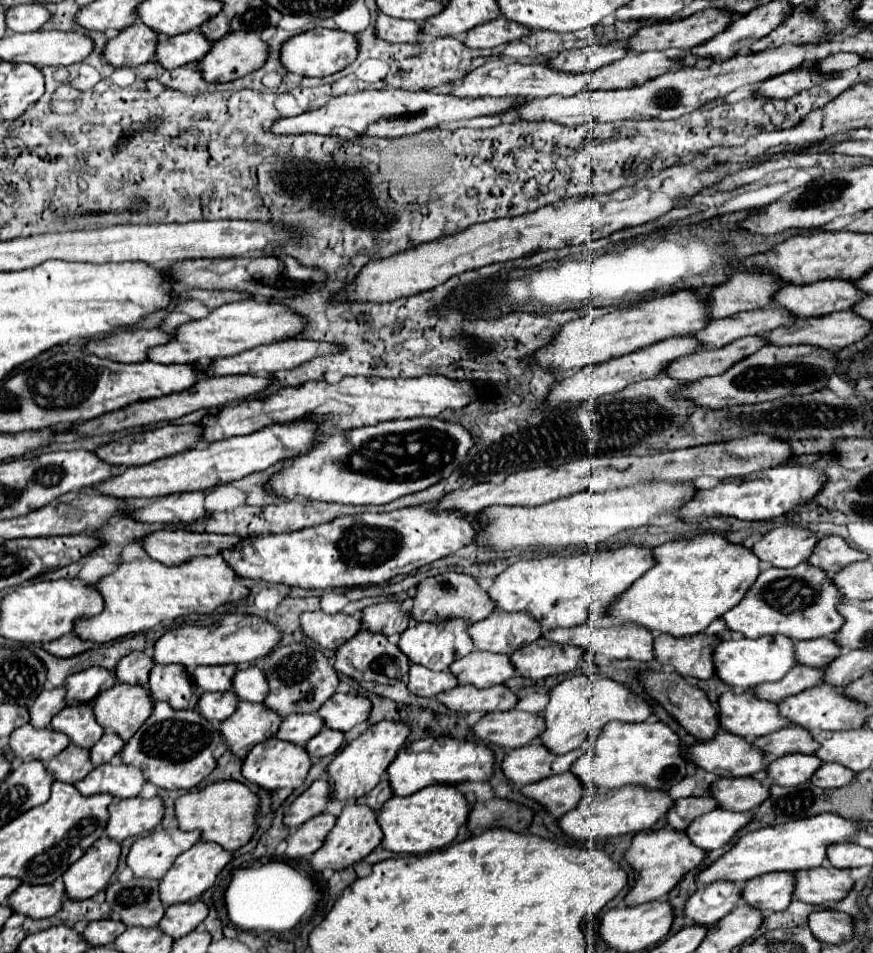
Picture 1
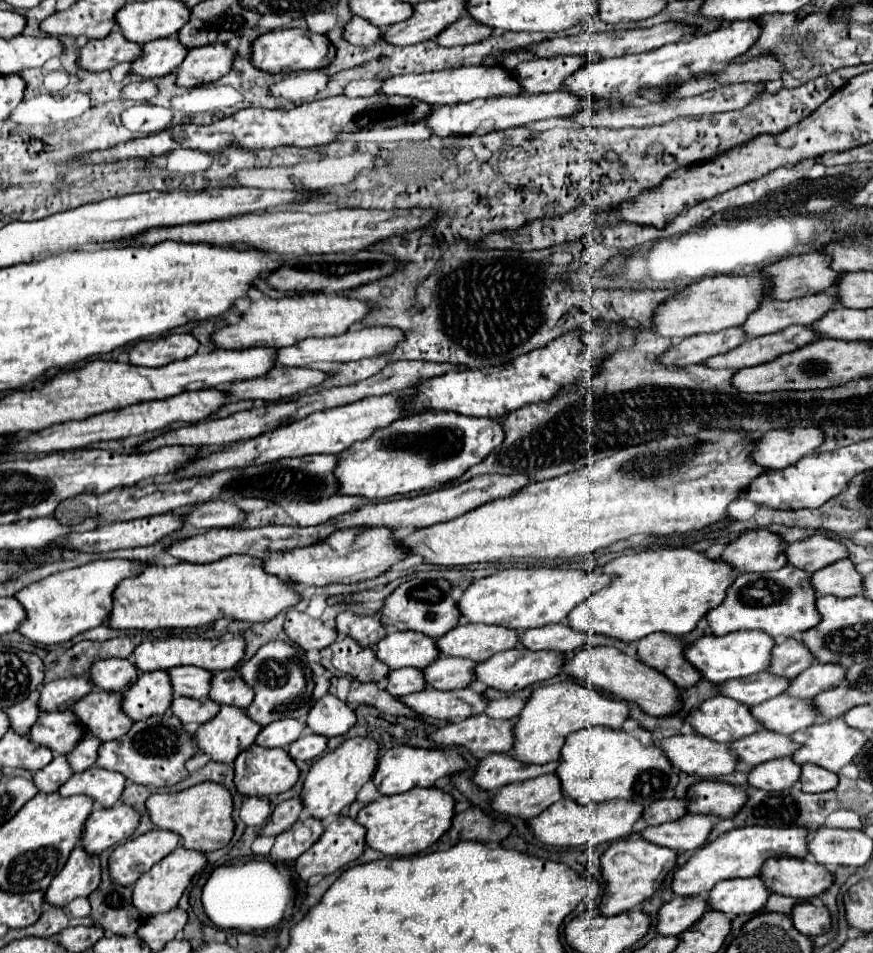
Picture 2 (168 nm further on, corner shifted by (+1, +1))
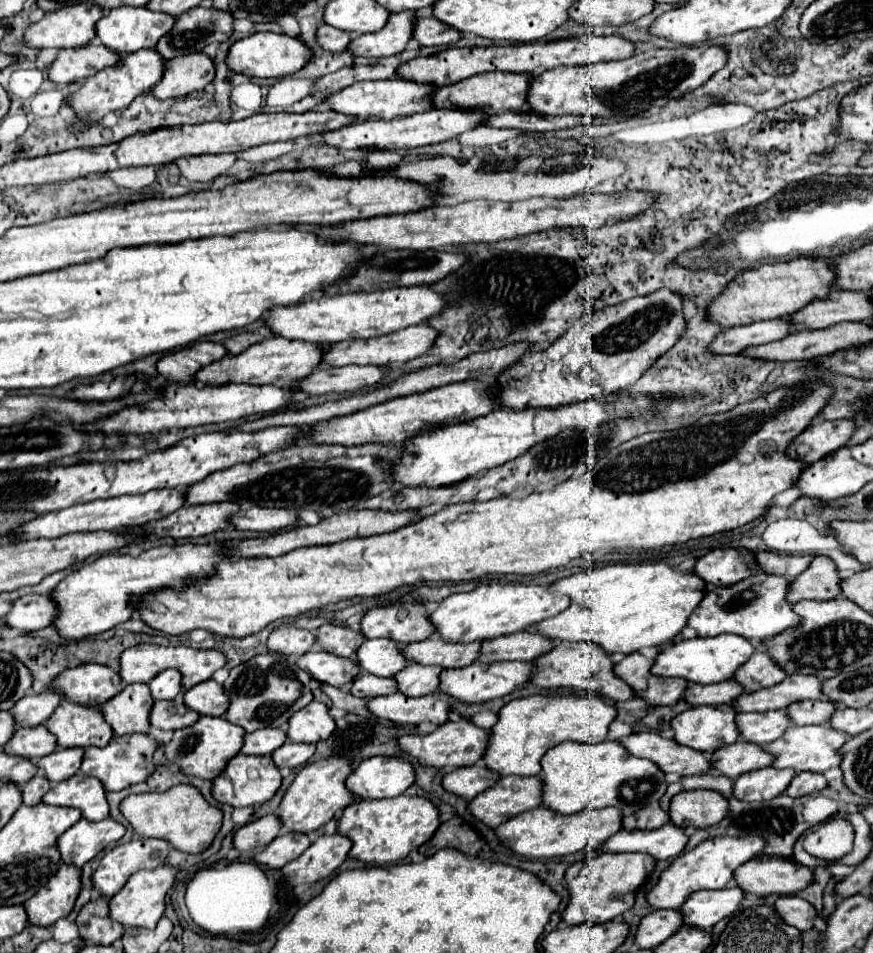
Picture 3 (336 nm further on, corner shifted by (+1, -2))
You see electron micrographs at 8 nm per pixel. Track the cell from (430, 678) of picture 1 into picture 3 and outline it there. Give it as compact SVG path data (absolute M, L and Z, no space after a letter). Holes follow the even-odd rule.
M358 674L352 680L350 694L358 698L376 698L376 696L386 696L396 692L396 682L394 678L376 678L372 674Z

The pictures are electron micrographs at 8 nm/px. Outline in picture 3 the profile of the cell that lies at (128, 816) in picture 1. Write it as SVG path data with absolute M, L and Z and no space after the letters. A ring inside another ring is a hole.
M112 818L100 822L80 820L58 838L56 848L60 850L60 858L64 864L80 868L104 848L108 848L112 842L118 842L124 832L126 828Z

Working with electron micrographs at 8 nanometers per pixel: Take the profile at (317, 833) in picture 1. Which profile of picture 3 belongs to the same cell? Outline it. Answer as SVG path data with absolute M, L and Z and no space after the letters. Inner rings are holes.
M282 832L276 840L272 840L262 852L254 856L256 864L262 864L270 870L280 870L294 858L298 858L306 848L310 846L310 840L306 834L294 834L294 832Z

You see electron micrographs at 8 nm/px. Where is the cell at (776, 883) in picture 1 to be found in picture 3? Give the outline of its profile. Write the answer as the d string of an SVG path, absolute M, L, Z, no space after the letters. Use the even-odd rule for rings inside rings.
M726 886L722 890L702 890L690 894L684 906L680 906L684 926L694 926L702 930L712 928L722 918L734 916L738 912L742 898L744 892L738 886Z

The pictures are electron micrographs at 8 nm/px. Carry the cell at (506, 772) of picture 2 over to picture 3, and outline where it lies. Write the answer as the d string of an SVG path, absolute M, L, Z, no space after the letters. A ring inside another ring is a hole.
M474 764L468 768L456 768L456 770L448 772L442 778L442 786L444 786L444 790L448 790L450 794L454 794L458 798L472 800L476 794L484 792L496 780L498 780L498 776L492 774L492 770L488 770L482 764Z

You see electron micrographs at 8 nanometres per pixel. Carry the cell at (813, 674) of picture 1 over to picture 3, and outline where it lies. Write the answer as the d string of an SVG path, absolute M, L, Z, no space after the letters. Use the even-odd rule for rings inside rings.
M734 680L708 685L689 683L684 692L684 700L690 706L720 706L720 704L730 704L742 692L744 692L742 686Z

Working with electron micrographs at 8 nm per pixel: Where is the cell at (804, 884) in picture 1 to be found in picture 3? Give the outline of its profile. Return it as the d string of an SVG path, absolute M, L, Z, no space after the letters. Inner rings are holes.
M756 856L736 870L734 882L756 896L786 896L804 890L812 882L812 870L780 856Z

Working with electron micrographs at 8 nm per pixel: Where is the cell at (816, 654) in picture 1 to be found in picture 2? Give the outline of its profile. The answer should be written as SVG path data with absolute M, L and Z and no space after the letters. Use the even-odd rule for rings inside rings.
M788 639L782 645L776 645L772 651L772 665L768 671L794 679L796 675L800 675L802 671L806 671L806 667L812 667L816 661L812 659L812 651L808 651L808 647L804 647L804 643L800 643L798 639Z

